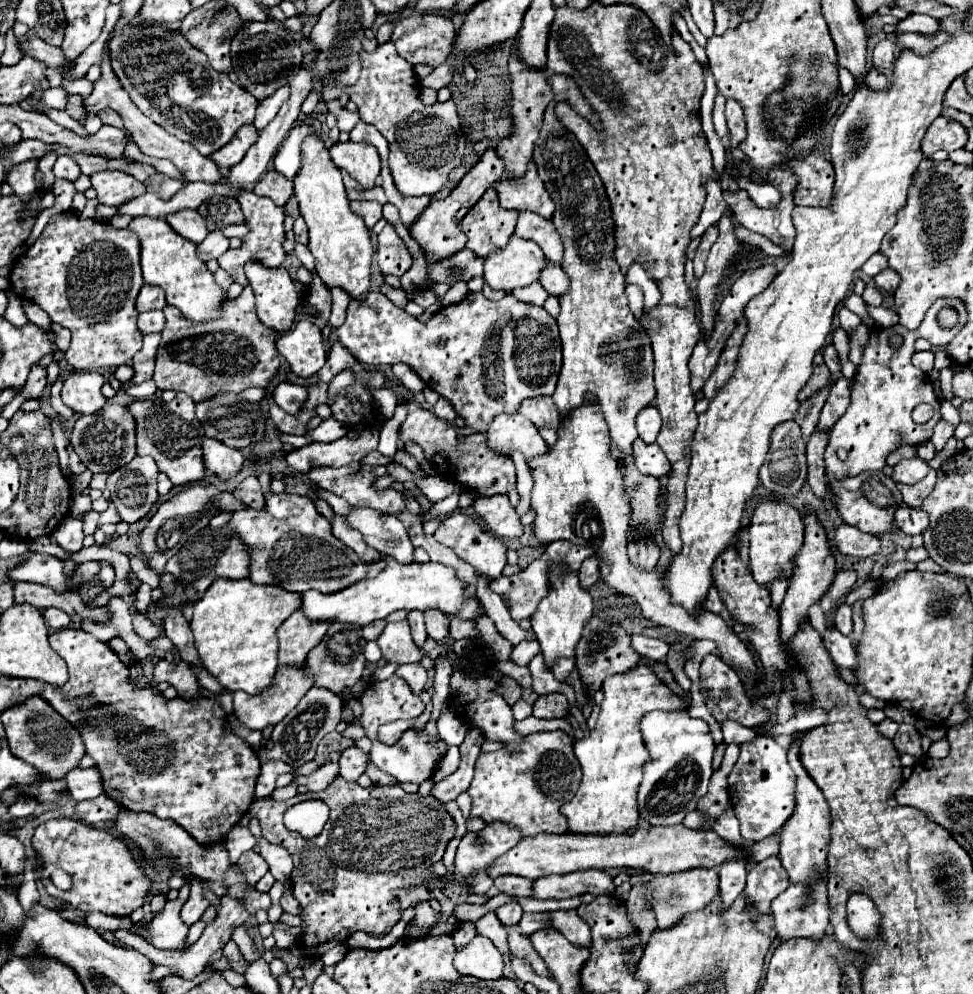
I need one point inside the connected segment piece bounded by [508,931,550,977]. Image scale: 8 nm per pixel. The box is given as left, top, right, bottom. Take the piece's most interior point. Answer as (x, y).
(520, 945)

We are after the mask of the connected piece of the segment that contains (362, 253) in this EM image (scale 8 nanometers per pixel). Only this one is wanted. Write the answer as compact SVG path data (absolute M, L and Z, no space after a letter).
M310 133L302 143L302 165L294 177L294 195L310 231L308 249L316 259L316 273L328 287L342 287L354 299L370 289L372 243L364 219L350 211L340 169L328 155L320 135Z

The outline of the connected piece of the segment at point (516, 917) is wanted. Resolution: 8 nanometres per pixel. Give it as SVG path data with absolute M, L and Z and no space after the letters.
M508 901L496 909L496 915L502 921L502 925L512 927L522 919L522 907L516 901Z

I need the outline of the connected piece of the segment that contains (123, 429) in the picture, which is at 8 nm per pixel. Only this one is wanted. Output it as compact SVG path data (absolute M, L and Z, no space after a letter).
M108 401L106 407L94 415L82 415L72 433L70 433L70 443L74 451L78 453L80 461L92 471L92 473L112 473L118 467L130 463L136 457L136 433L134 433L134 417L130 415L126 405L112 403Z

